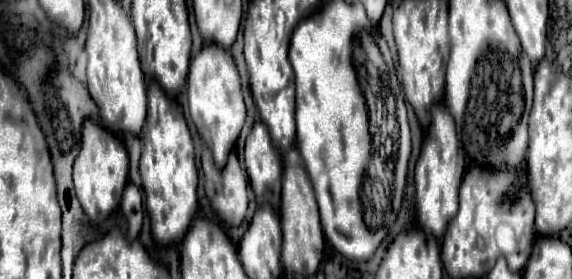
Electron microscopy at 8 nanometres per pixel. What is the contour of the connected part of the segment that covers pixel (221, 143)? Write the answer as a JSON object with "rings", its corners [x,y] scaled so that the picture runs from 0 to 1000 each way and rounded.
{"rings":[[[357,165],[353,186],[332,222],[332,265],[329,265],[329,387],[332,387],[332,423],[360,509],[360,523],[371,545],[374,588],[381,609],[395,595],[399,552],[406,545],[420,466],[427,452],[430,423],[430,387],[427,387],[427,351],[423,351],[423,308],[420,308],[420,272],[413,251],[413,229],[392,179],[378,179],[378,165]]]}

